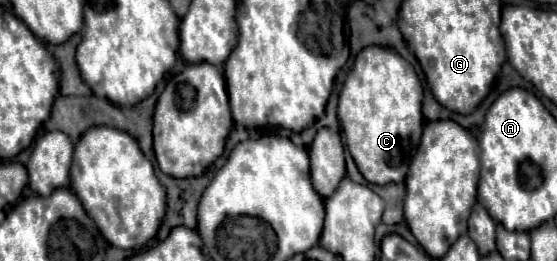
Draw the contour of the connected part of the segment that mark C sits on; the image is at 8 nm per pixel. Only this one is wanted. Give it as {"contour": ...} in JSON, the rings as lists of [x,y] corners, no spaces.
{"contour":[[[382,46],[364,48],[350,70],[338,100],[338,120],[346,136],[346,146],[372,184],[404,182],[410,160],[422,136],[422,86],[410,62]]]}

